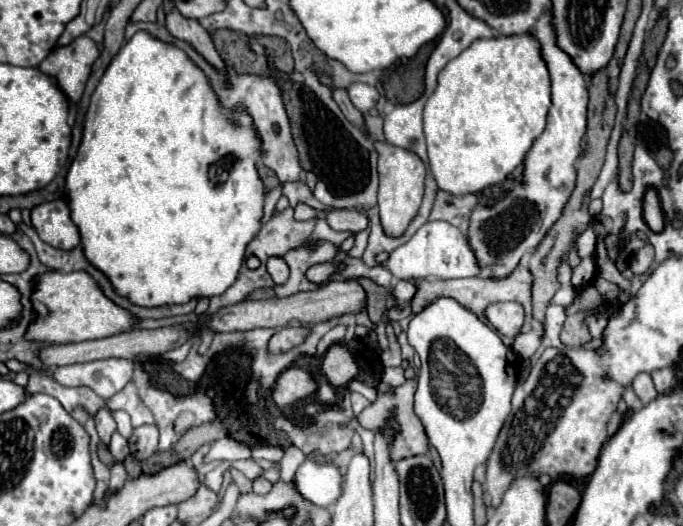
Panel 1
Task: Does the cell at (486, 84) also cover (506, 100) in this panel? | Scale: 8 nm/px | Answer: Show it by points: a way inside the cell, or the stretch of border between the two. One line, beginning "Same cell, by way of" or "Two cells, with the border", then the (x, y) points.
Same cell, by way of (496, 93)

